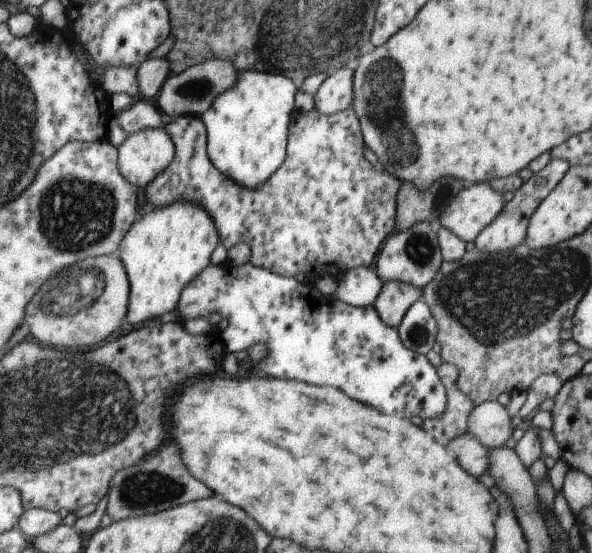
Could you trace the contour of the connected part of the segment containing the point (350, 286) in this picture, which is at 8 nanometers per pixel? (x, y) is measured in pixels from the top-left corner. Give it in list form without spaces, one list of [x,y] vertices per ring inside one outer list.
[[[372,267],[351,268],[337,284],[334,299],[347,306],[367,307],[374,305],[383,284]]]

